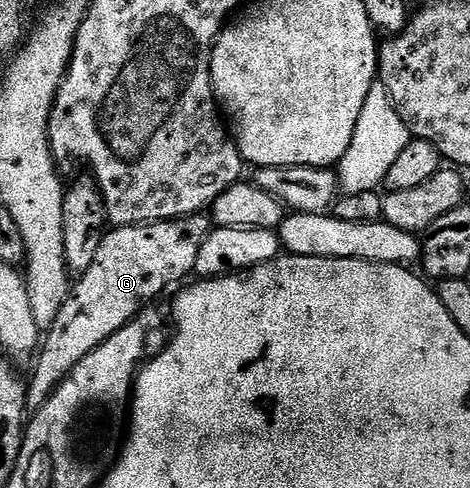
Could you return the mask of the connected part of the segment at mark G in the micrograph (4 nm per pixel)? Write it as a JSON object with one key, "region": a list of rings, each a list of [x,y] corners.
{"region":[[[205,213],[193,215],[189,218],[171,218],[168,222],[148,222],[136,226],[114,226],[107,229],[104,240],[100,240],[100,248],[96,251],[96,260],[92,260],[92,268],[84,272],[73,283],[72,293],[67,298],[64,308],[60,308],[60,316],[45,331],[37,351],[38,363],[34,371],[28,374],[26,384],[26,409],[33,412],[44,405],[48,396],[59,386],[65,378],[100,344],[104,344],[120,328],[124,328],[133,318],[137,318],[140,311],[153,300],[157,294],[162,294],[169,288],[170,282],[178,282],[181,278],[194,274],[196,256],[200,256],[200,244],[210,234],[212,222]]]}

